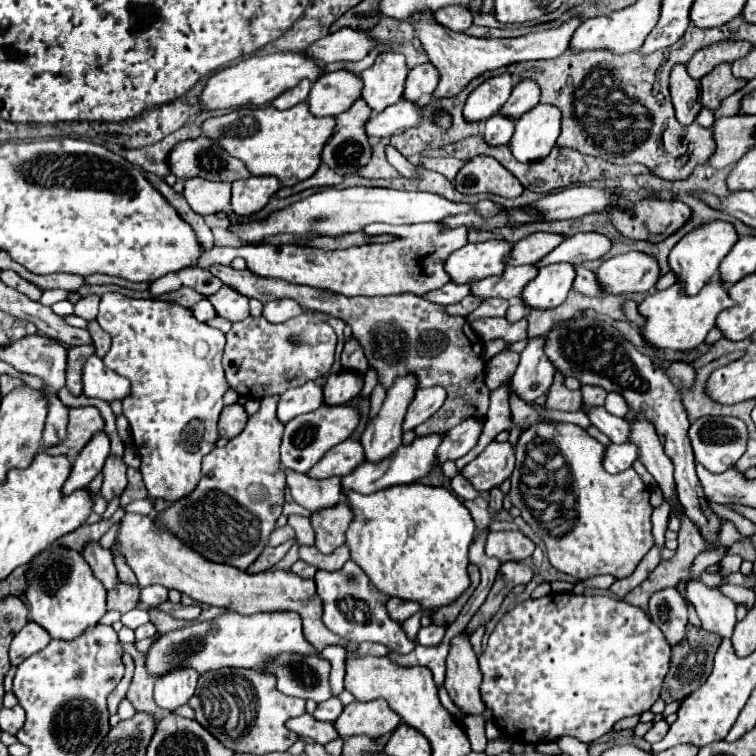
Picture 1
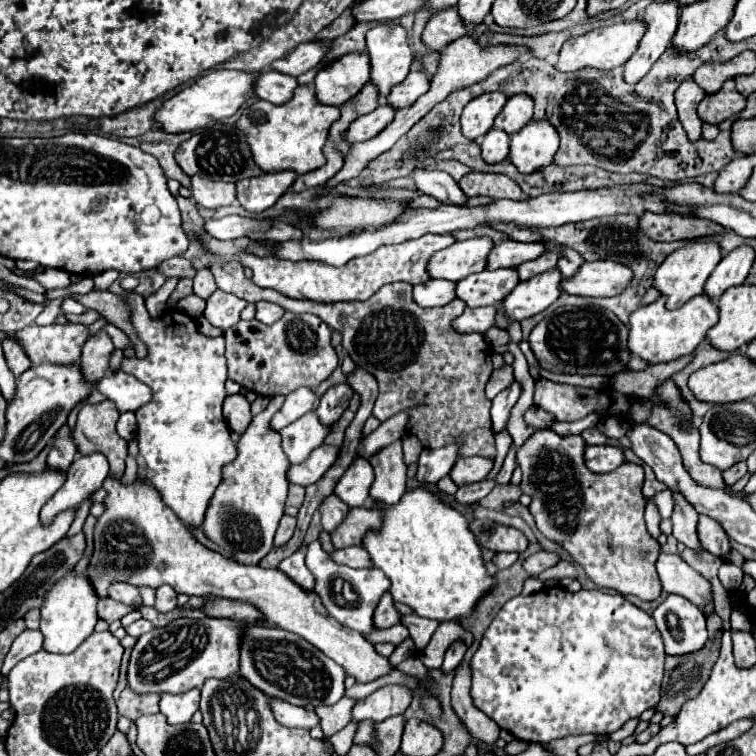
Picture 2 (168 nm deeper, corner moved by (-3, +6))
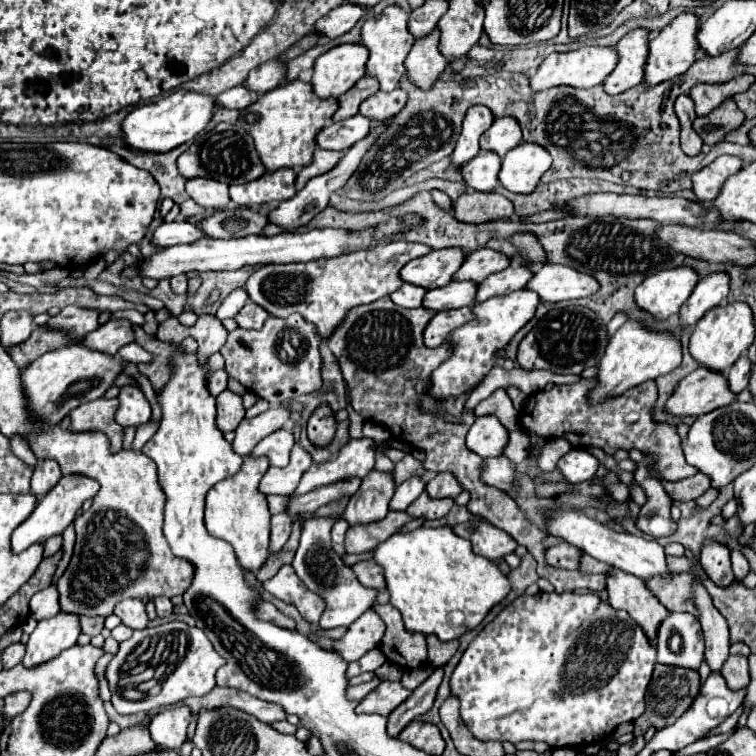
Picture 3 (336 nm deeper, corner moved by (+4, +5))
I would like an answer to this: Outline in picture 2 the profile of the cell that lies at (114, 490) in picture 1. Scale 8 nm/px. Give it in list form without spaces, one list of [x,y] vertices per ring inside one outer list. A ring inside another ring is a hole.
[[[111,400],[87,404],[79,410],[75,424],[75,444],[79,454],[103,452],[109,460],[109,476],[121,478],[125,472],[127,442],[115,432],[119,410]]]

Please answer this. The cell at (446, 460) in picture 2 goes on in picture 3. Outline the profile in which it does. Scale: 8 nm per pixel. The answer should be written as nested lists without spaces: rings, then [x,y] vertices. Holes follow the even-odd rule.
[[[412,477],[396,487],[396,493],[390,501],[390,511],[406,511],[406,507],[424,491],[424,483],[418,477]]]

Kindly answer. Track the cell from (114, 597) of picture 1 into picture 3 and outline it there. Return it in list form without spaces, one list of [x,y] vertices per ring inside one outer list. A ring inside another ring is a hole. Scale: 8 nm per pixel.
[[[80,617],[80,627],[82,627],[82,633],[94,637],[102,631],[104,619],[102,617]]]

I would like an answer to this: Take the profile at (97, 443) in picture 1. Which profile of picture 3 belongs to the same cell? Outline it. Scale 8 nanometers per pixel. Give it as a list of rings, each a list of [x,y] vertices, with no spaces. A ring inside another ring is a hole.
[[[66,475],[62,477],[56,487],[42,499],[38,499],[34,511],[30,513],[30,517],[14,529],[12,533],[12,541],[10,541],[10,549],[12,553],[20,553],[24,549],[28,549],[30,545],[34,543],[44,543],[48,537],[54,537],[54,535],[60,535],[76,517],[76,511],[82,507],[82,503],[90,497],[94,497],[98,493],[100,485],[98,481],[90,479],[90,477],[82,477],[82,475]]]

